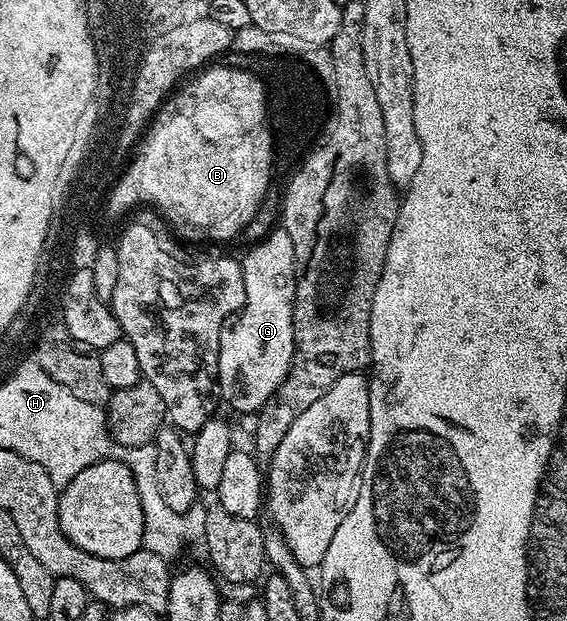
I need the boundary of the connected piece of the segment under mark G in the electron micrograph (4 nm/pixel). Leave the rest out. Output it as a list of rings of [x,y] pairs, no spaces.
[[[277,227],[255,242],[252,249],[242,257],[242,283],[244,284],[244,305],[239,313],[225,324],[220,336],[218,351],[218,375],[220,376],[220,391],[223,404],[236,409],[237,414],[255,413],[259,411],[278,391],[278,387],[288,378],[288,369],[292,366],[294,355],[294,326],[292,326],[292,304],[296,298],[296,256],[294,255],[294,239],[282,227]]]

